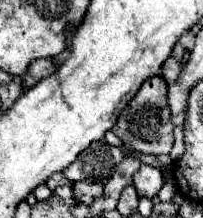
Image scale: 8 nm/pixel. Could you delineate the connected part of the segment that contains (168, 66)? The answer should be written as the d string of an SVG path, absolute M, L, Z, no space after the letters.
M178 43L176 49L172 51L172 57L162 65L162 77L168 81L168 85L172 85L172 81L176 81L176 73L180 73L180 63L184 57L184 47Z

